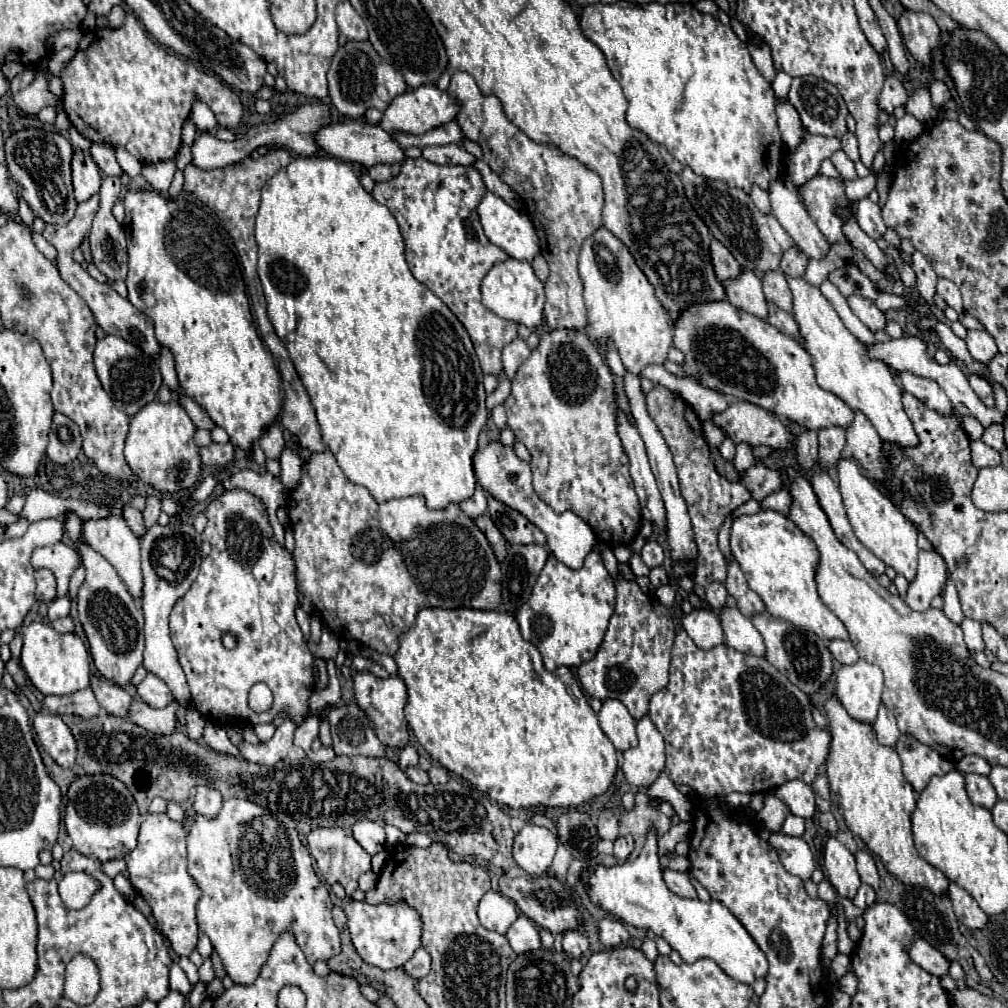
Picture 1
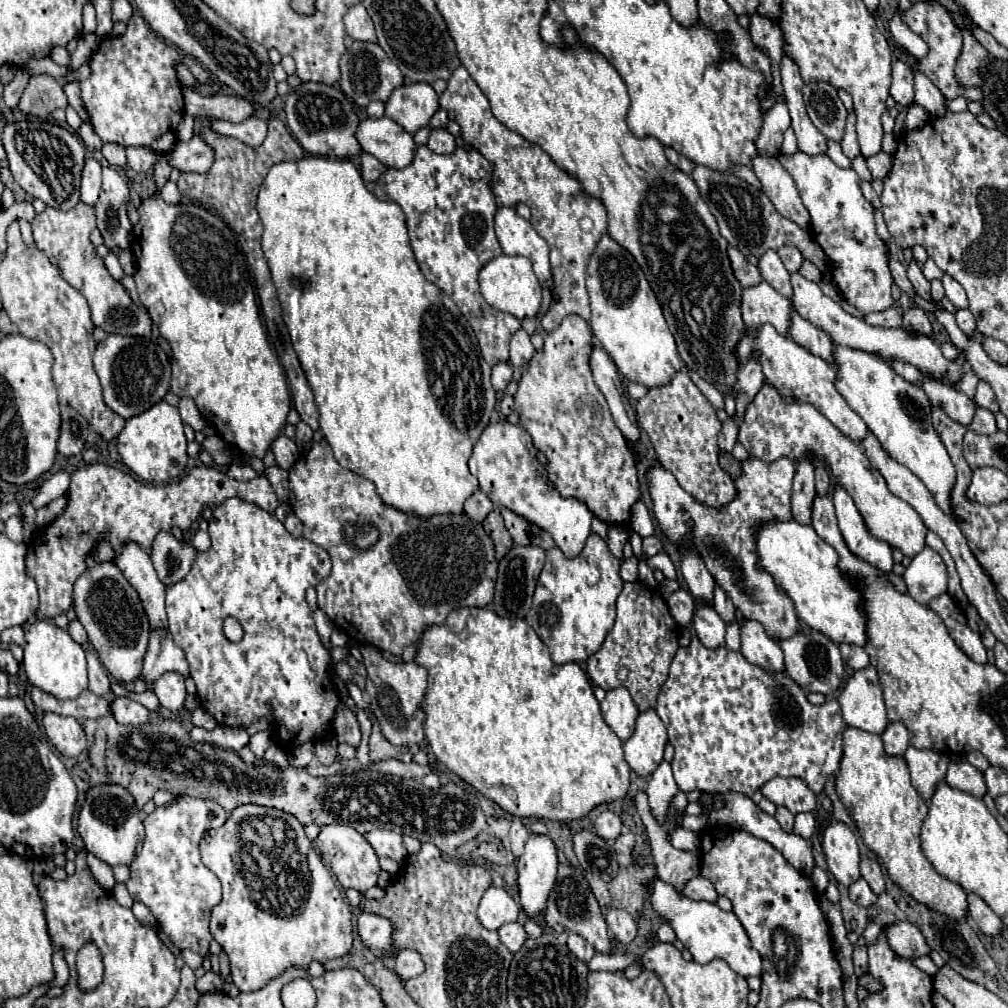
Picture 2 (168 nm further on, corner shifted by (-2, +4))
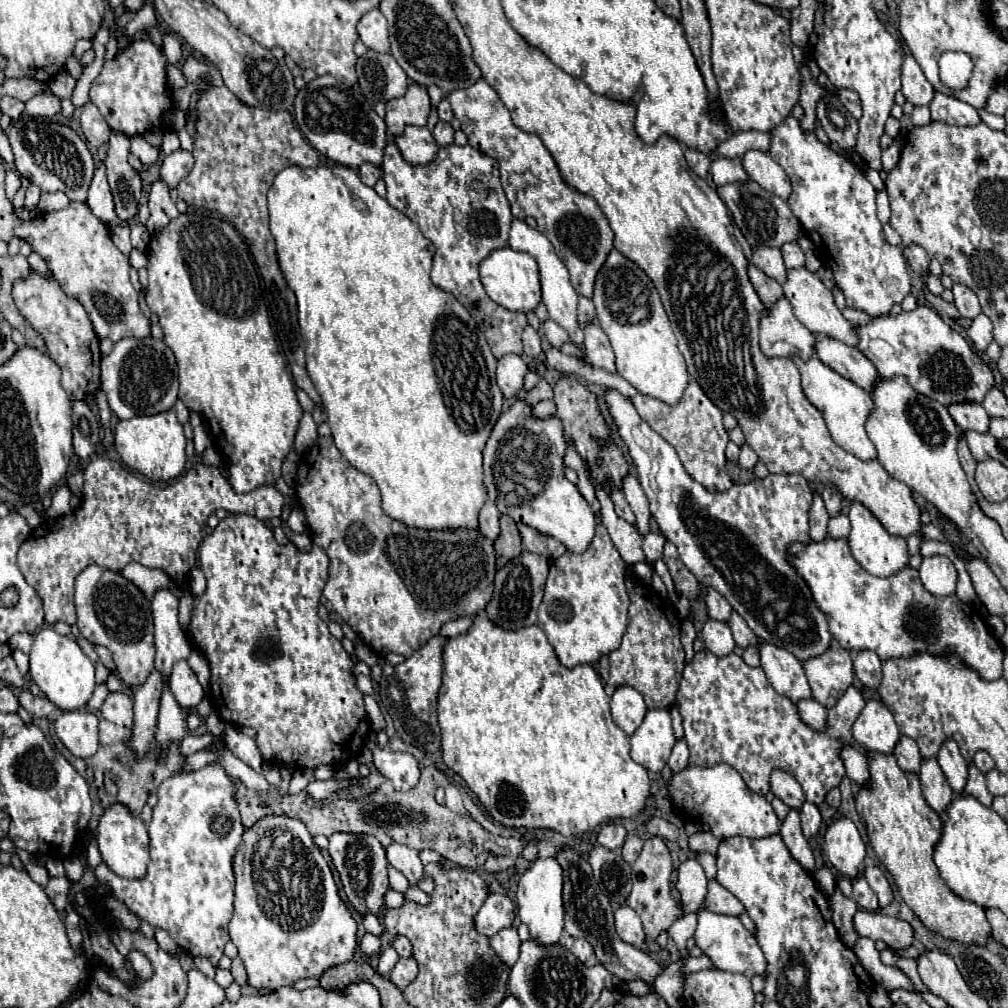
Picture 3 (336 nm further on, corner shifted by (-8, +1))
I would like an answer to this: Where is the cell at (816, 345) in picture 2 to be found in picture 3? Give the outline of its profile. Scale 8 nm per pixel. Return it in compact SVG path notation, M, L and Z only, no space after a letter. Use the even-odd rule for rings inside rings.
M828 336L818 338L816 354L826 366L836 370L844 378L852 380L866 392L872 392L874 384L880 380L876 366L858 348L848 346L840 340L834 340Z

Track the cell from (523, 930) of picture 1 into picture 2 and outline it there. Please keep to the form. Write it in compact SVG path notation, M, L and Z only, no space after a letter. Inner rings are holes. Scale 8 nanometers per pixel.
M522 921L506 923L506 925L502 925L502 927L498 929L498 933L500 933L500 941L502 941L512 953L516 953L516 951L524 945L524 941L528 939Z

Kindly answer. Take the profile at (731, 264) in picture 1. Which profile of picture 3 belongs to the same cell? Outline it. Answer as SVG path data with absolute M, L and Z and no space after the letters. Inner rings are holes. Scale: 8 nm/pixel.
M754 264L748 266L748 276L750 276L750 282L754 286L754 290L758 292L760 300L764 302L764 306L770 306L770 304L776 304L776 300L780 300L784 296L782 292L782 286L774 280L774 278L768 278L762 270L758 270Z

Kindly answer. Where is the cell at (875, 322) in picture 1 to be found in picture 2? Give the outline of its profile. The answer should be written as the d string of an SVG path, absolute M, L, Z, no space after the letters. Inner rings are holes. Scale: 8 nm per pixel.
M798 151L790 157L778 155L778 159L796 181L802 203L812 217L810 233L832 261L832 277L834 283L840 285L838 289L844 299L864 315L892 307L894 299L890 287L894 281L888 269L888 249L876 235L874 207L864 199L856 171L836 167L828 155L812 157Z

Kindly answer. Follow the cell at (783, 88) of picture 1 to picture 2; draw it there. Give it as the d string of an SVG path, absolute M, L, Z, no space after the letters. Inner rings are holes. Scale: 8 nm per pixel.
M776 95L776 105L766 113L756 147L760 155L776 155L782 145L782 135L790 127L790 115L784 95Z

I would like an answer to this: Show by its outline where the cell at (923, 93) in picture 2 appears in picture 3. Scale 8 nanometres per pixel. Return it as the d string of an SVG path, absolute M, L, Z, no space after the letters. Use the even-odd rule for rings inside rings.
M936 92L932 104L930 104L932 120L944 122L944 124L954 124L954 126L976 126L980 124L978 110L954 96L946 96Z

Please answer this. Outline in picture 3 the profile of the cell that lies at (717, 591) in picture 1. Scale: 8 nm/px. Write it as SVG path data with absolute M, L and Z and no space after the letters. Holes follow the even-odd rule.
M732 612L730 628L732 628L732 634L734 634L734 642L740 648L748 648L748 646L758 646L760 644L760 640L756 638L756 634L748 628L748 624L744 622L744 618L738 612Z

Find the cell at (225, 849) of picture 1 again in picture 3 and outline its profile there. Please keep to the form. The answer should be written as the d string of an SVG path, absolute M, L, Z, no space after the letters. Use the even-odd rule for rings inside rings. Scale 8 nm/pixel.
M268 816L268 818L260 820L260 822L256 822L250 830L244 832L244 840L242 840L242 844L240 844L240 848L238 848L236 856L234 856L234 872L236 872L236 896L234 896L234 916L232 916L232 922L230 922L230 938L236 944L238 954L240 954L242 962L244 962L244 966L246 966L250 986L278 990L282 986L294 984L296 980L320 976L326 968L348 962L352 958L354 948L356 948L356 922L352 920L352 914L350 914L348 906L338 896L338 888L334 884L334 876L330 872L328 862L324 860L324 856L320 854L320 848L314 844L312 836L308 834L306 826L300 820L288 818L288 816Z

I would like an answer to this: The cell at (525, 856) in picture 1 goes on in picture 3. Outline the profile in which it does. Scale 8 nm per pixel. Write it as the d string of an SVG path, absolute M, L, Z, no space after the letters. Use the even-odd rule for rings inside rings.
M554 858L536 860L532 868L524 872L518 882L516 892L518 902L518 916L528 926L532 940L542 946L558 944L560 934L564 930L564 906L562 906L562 868Z

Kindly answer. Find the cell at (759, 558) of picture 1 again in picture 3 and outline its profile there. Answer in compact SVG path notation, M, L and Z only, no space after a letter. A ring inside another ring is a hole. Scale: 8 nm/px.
M826 538L824 542L792 544L790 564L808 582L818 608L826 614L832 638L850 652L872 650L882 660L910 658L920 652L932 656L952 654L984 680L1002 676L1004 650L986 622L956 594L938 598L920 582L918 570L904 568L890 578L868 574L852 556L848 540Z

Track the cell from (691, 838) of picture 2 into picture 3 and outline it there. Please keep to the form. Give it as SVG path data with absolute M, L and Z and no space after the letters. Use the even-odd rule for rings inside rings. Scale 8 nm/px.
M696 854L696 860L702 864L706 878L708 880L716 880L716 860L710 854Z

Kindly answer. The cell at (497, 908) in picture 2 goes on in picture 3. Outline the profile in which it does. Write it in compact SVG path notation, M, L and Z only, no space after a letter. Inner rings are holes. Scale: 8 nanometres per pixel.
M490 894L474 916L474 926L482 936L494 936L502 928L512 926L514 922L514 904L506 894Z

